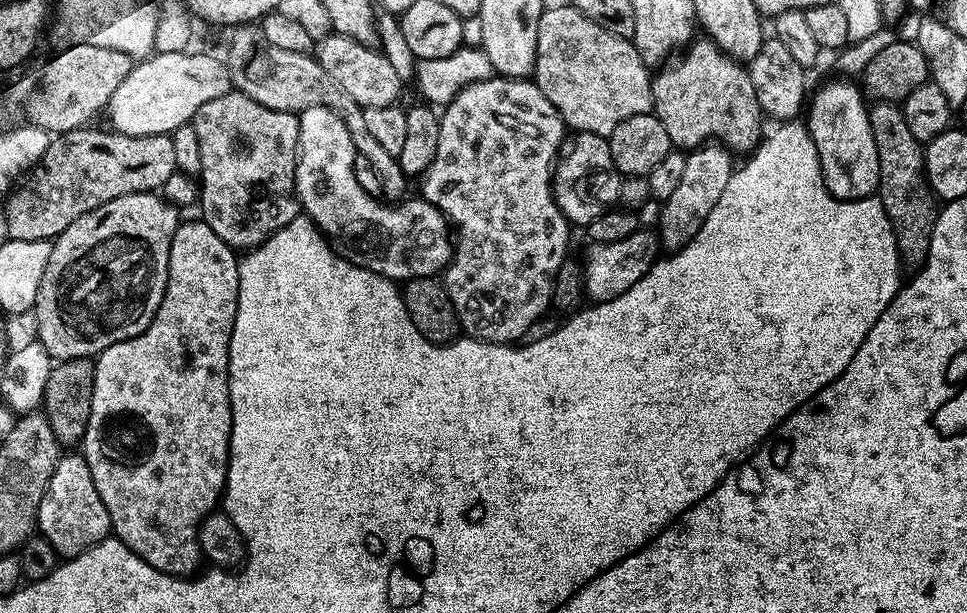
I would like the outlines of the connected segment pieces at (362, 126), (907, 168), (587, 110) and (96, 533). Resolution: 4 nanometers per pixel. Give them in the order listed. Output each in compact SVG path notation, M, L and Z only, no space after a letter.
M252 22L233 27L231 32L232 41L228 44L226 63L230 69L232 85L237 91L250 97L252 101L279 112L299 114L308 108L320 106L327 106L338 112L340 119L350 130L357 155L368 160L372 172L379 178L381 197L388 202L398 202L404 198L402 196L406 192L408 177L402 170L399 159L387 153L375 141L374 134L367 129L363 108L345 94L343 87L323 69L317 57L279 48L279 43L264 36L263 27Z
M877 101L873 105L869 107L868 121L878 151L879 186L876 196L892 224L901 263L905 267L917 268L924 263L929 252L929 242L938 215L933 193L924 175L923 147L921 141L912 136L903 109L897 103Z
M571 6L545 7L542 18L538 22L538 48L532 76L538 89L542 90L542 94L557 108L565 125L577 132L589 132L607 138L624 119L632 115L652 112L650 68L638 54L631 39L598 26Z
M61 455L48 483L46 494L40 503L39 531L52 543L57 554L64 558L71 558L105 539L109 535L111 527L112 523L106 506L94 486L90 466L84 461L83 455Z

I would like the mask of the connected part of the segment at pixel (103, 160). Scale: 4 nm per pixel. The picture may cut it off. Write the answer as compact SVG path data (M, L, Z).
M85 126L53 135L48 149L42 154L41 160L31 174L7 197L9 237L26 242L53 241L62 234L62 230L66 230L66 226L70 226L70 222L110 202L110 198L122 198L122 194L156 192L163 189L166 178L170 178L170 174L174 171L177 171L177 167L171 135L132 137L113 130L99 132L96 126Z

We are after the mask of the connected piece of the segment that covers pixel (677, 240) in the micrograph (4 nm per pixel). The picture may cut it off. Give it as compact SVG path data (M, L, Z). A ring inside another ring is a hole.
M705 142L685 155L682 178L668 200L663 201L660 212L658 240L668 250L681 248L692 242L694 234L700 232L702 222L708 219L708 212L714 210L719 200L724 199L726 186L732 183L734 164L733 153L719 142Z

